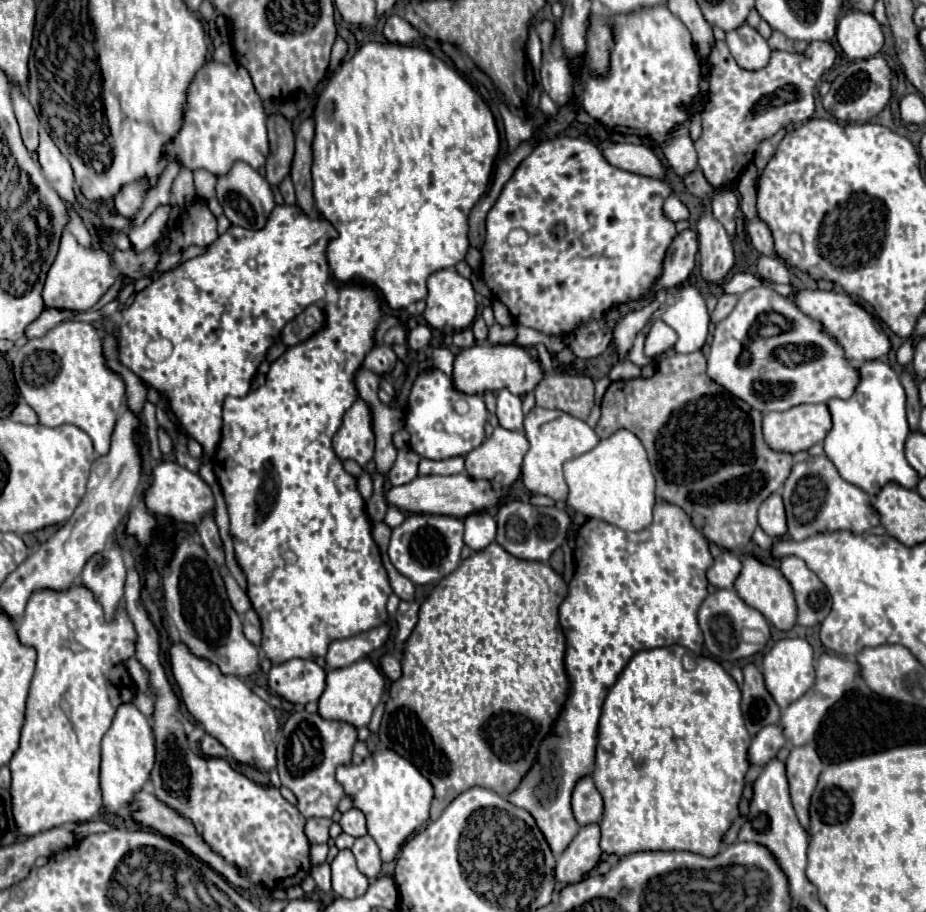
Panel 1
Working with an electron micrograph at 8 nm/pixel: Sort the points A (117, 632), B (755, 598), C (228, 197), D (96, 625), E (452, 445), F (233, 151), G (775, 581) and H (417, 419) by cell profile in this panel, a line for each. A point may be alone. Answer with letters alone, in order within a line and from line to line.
A D
B G
C
E H
F

